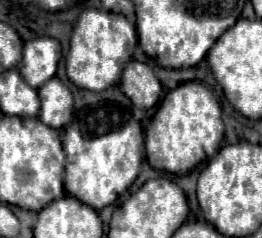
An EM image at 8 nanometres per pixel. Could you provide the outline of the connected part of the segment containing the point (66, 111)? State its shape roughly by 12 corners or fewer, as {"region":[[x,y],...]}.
{"region":[[54,76],[38,90],[38,118],[59,130],[70,122],[74,100]]}

